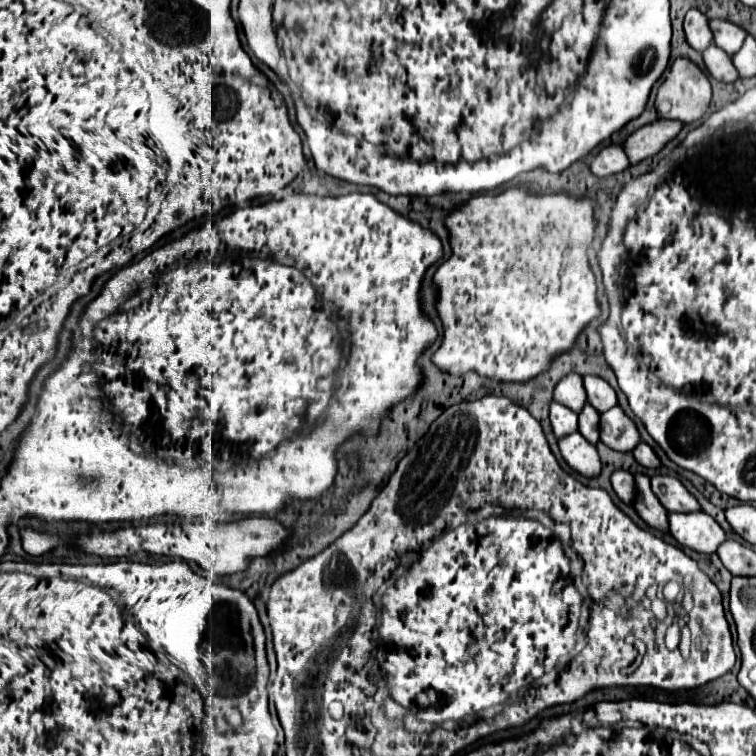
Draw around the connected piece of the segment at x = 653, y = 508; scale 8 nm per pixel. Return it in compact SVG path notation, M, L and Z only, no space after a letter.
M636 473L634 481L636 481L636 497L638 497L638 499L634 499L634 509L638 511L638 515L650 527L660 529L660 531L668 531L668 527L666 527L668 511L662 507L662 503L658 503L658 497L652 493L648 475Z

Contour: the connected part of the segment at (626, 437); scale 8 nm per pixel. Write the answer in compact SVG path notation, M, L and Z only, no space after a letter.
M616 405L600 413L600 441L616 451L632 451L638 445L640 435L636 425Z

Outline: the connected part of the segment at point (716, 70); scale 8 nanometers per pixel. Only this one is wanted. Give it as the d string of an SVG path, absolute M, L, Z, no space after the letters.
M714 43L706 51L702 51L702 57L704 57L706 69L710 71L714 79L724 81L724 83L734 83L738 79L738 71L732 65L730 55L724 53L720 47L716 47Z

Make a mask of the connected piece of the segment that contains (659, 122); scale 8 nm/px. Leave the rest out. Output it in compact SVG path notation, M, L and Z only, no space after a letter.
M656 119L654 123L648 123L634 131L624 141L624 151L630 159L630 165L636 165L652 155L656 155L670 139L674 139L684 123L670 121L670 119Z

